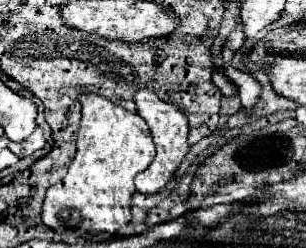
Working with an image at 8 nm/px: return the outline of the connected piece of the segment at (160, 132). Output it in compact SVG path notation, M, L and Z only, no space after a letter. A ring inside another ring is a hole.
M140 88L134 94L134 102L138 106L138 114L148 122L154 144L156 144L156 158L152 160L152 164L144 172L140 172L136 176L136 190L146 196L152 196L152 194L158 194L164 186L168 186L168 182L174 178L174 172L178 170L178 166L182 164L182 160L190 152L190 144L188 144L190 126L188 126L186 114L178 106L160 100L154 94L154 90L150 90L150 88Z

